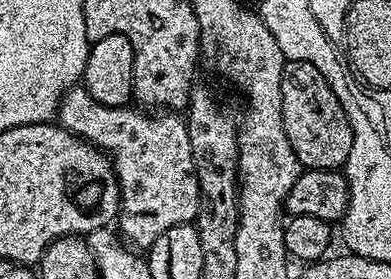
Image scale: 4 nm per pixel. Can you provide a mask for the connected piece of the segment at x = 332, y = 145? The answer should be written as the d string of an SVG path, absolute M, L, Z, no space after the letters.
M288 61L283 69L283 129L302 168L311 171L344 168L353 140L347 113L343 113L343 105L331 93L331 85L327 85L323 73L307 61Z

